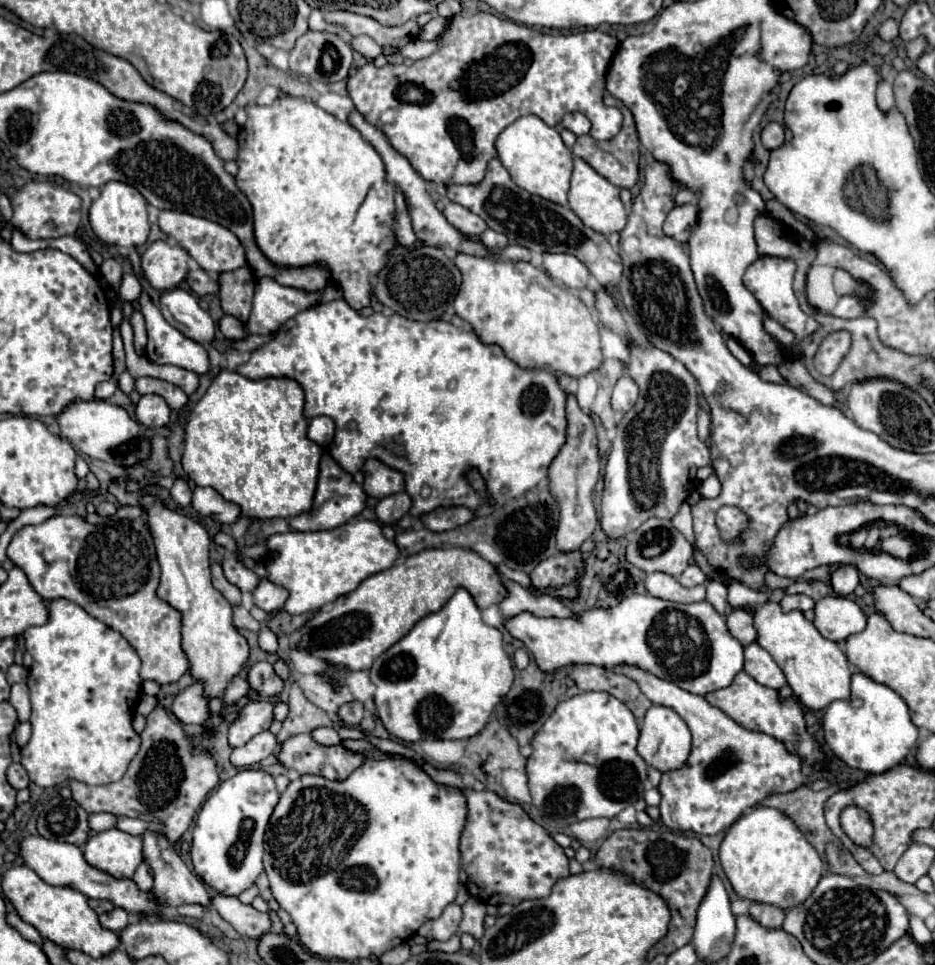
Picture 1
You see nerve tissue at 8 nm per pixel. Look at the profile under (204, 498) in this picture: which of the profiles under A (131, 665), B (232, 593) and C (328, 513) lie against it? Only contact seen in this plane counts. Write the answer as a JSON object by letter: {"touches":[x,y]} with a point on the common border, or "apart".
{"A":"apart","B":"apart","C":"apart"}

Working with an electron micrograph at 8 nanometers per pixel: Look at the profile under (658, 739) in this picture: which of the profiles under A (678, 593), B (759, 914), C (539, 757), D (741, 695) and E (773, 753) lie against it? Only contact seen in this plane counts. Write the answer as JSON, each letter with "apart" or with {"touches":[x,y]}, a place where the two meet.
{"A":"apart","B":"apart","C":{"touches":[636,745]},"D":"apart","E":{"touches":[689,731]}}

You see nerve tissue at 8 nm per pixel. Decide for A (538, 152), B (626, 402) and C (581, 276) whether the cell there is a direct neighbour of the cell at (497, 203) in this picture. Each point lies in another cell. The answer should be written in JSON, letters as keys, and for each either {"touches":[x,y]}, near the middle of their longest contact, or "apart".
{"A":{"touches":[524,188]},"B":"apart","C":{"touches":[576,258]}}

